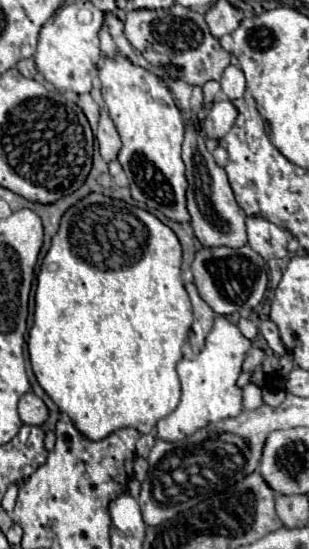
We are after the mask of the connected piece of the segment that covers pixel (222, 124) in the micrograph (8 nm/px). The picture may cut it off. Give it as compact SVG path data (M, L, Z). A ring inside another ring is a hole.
M229 100L215 102L203 120L203 130L207 132L207 138L215 138L215 140L223 138L231 130L235 116L237 110L233 108L233 104L229 104Z

